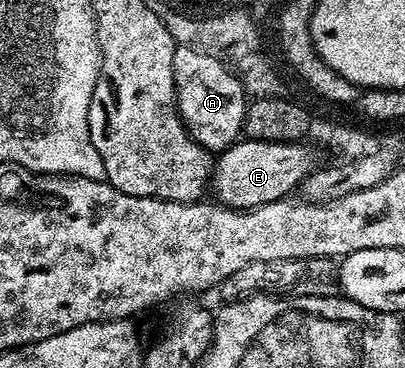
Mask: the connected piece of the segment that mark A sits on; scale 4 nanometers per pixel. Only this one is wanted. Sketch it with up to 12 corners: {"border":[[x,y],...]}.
{"border":[[173,49],[177,110],[197,144],[238,143],[247,93],[228,64]]}

